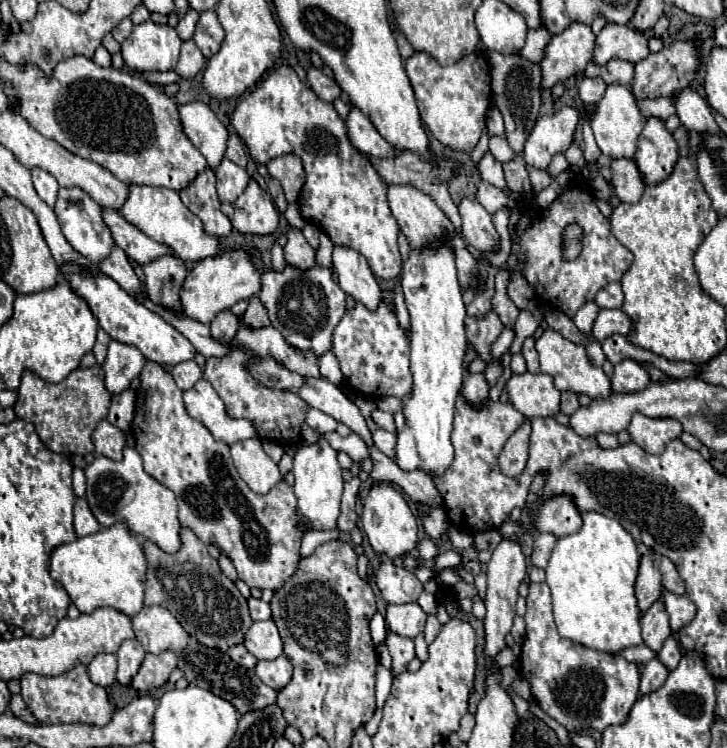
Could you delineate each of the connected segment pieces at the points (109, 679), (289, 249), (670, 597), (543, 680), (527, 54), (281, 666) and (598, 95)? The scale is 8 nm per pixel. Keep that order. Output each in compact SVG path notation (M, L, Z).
M97 654L91 664L87 666L91 682L99 686L111 686L115 682L115 672L117 672L117 658L115 654Z
M289 228L287 246L283 250L289 266L295 266L299 270L309 270L311 266L315 266L315 250L309 246L299 228Z
M665 592L663 594L663 602L667 606L667 612L669 612L669 618L671 618L671 630L673 632L681 630L683 626L687 626L695 618L697 608L695 608L695 604L687 596Z
M547 582L529 586L525 624L527 632L519 656L521 674L529 682L533 698L545 714L555 718L569 732L583 732L589 728L603 732L607 726L627 722L631 706L639 698L639 668L635 662L561 638L555 628Z
M545 26L539 28L539 30L529 30L527 42L525 42L523 50L519 52L519 56L521 56L521 58L527 58L527 60L531 60L531 62L541 62L541 58L543 58L543 48L547 46L549 38L551 38L551 34L545 30Z
M279 656L275 660L261 660L255 666L255 674L273 690L285 688L285 684L291 680L293 666L287 656Z
M581 78L579 82L579 96L585 104L597 104L607 90L603 78Z

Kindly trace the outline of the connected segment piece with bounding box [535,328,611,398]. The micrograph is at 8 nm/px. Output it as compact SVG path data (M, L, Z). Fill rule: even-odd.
M545 328L543 334L535 338L535 350L539 354L539 370L553 378L557 390L571 390L577 394L587 394L591 398L605 398L611 394L611 380L605 376L601 368L589 362L585 354L585 346L563 338L553 328Z

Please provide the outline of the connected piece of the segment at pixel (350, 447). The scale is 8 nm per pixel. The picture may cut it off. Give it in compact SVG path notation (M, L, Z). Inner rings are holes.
M329 432L329 444L335 452L347 452L355 462L365 460L369 456L365 442L357 434L349 434L349 438L341 438L337 432Z

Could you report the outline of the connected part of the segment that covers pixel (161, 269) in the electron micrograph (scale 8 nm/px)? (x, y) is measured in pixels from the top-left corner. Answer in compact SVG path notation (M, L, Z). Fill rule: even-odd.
M163 256L143 266L145 272L145 290L153 304L159 304L167 310L181 312L179 292L187 278L187 268L177 256Z

